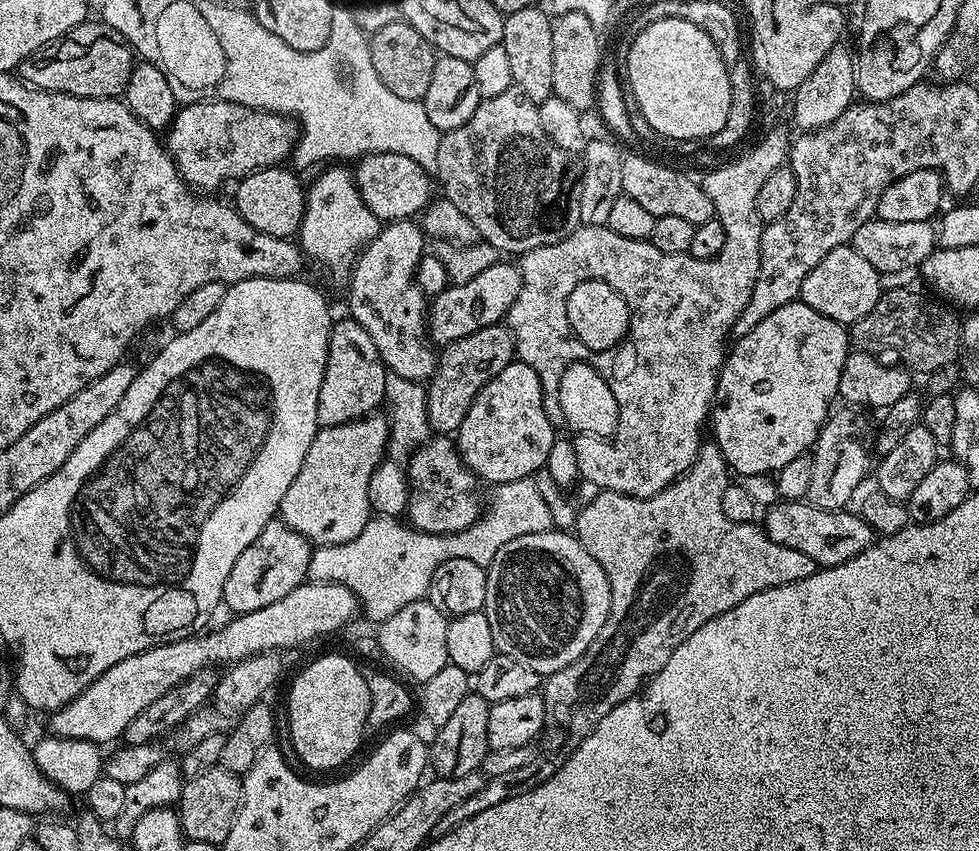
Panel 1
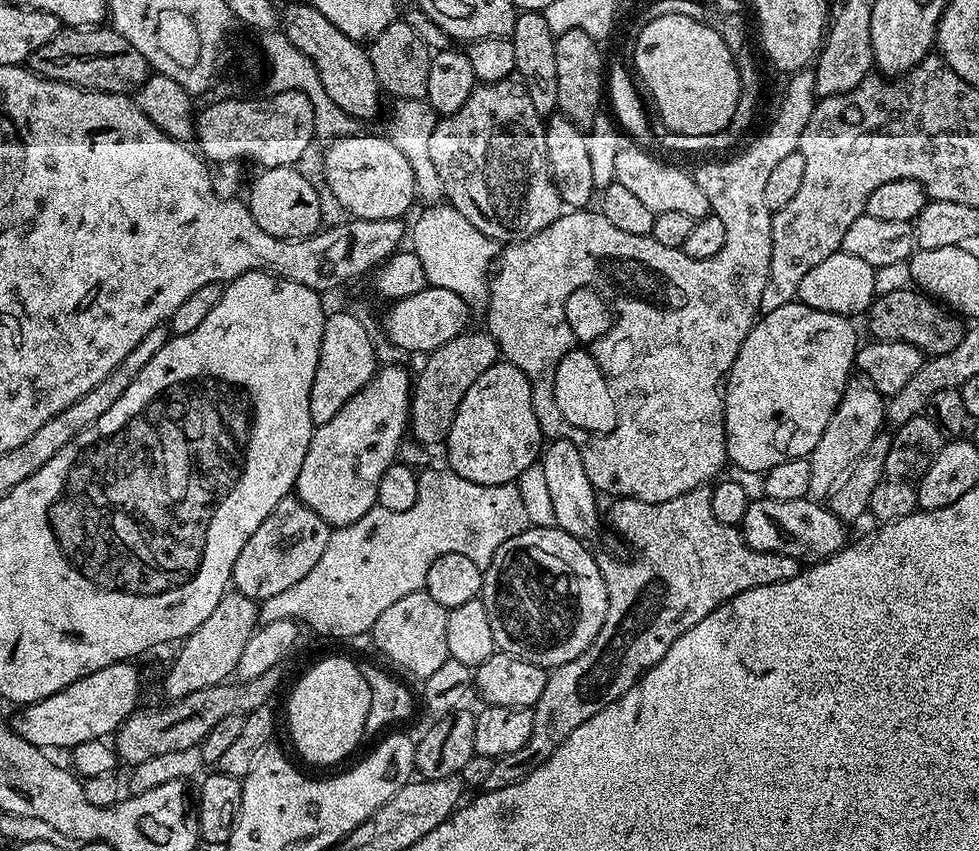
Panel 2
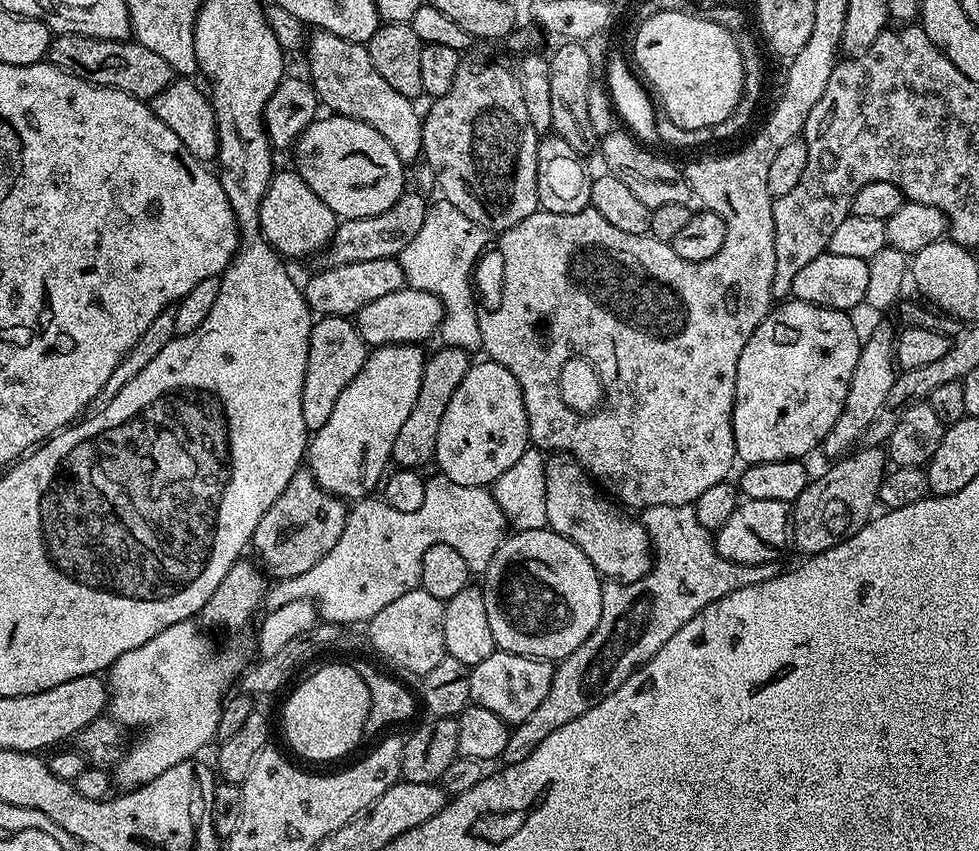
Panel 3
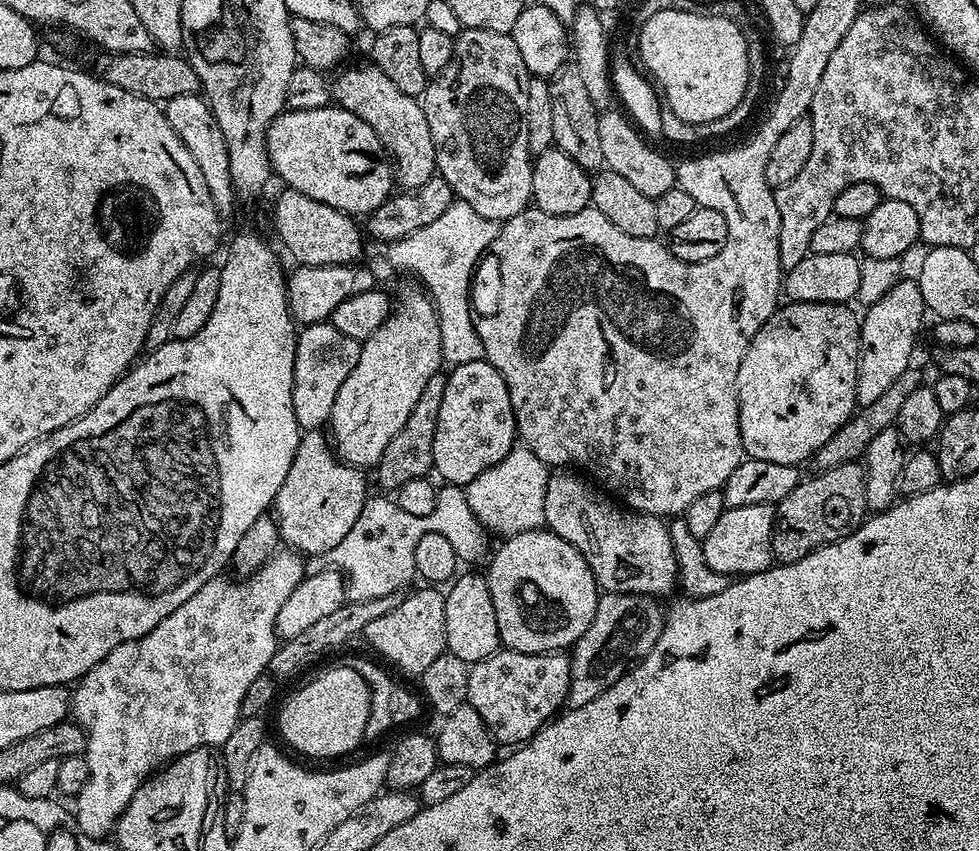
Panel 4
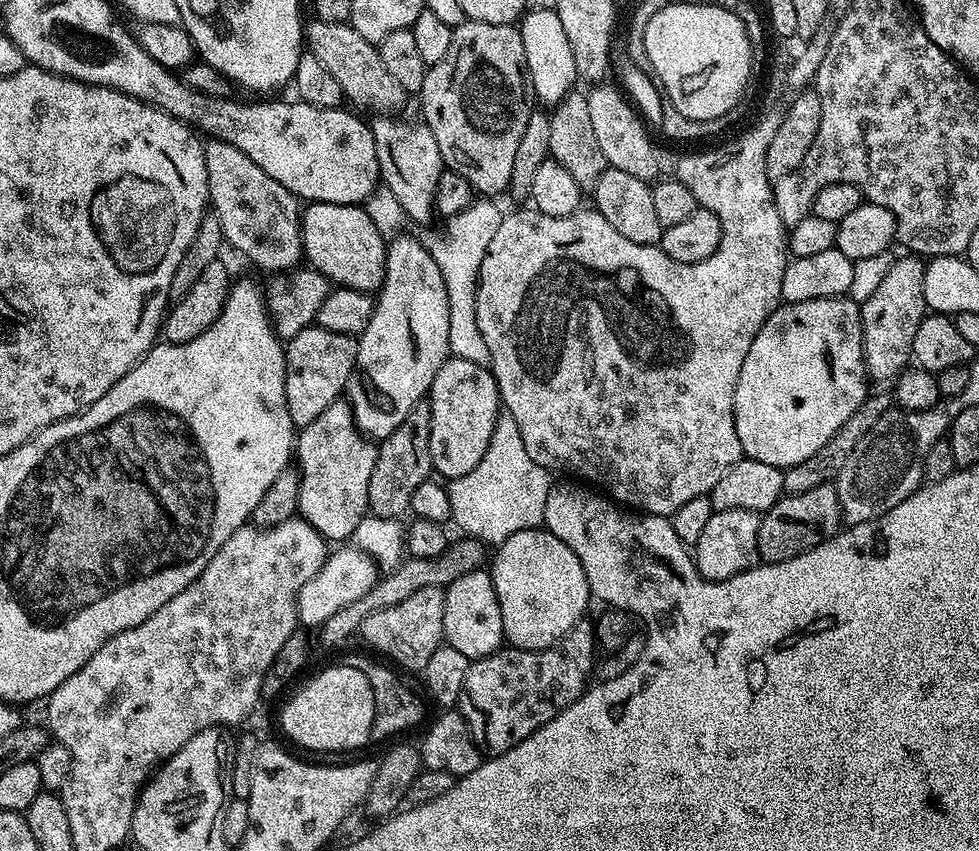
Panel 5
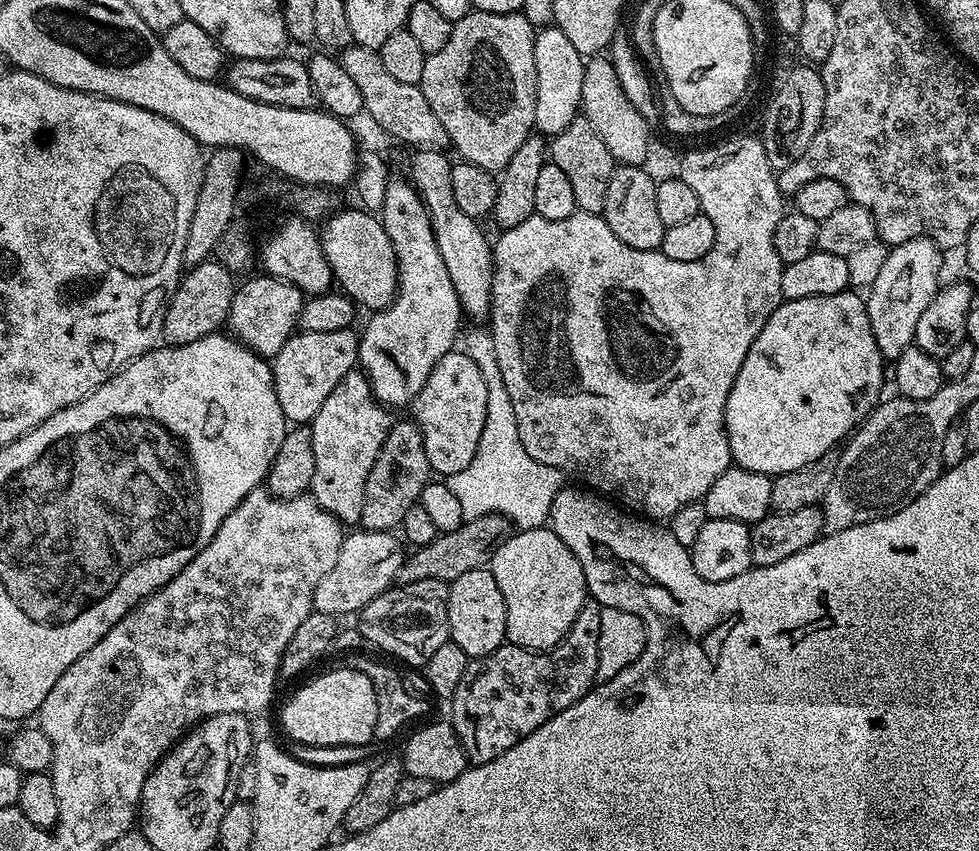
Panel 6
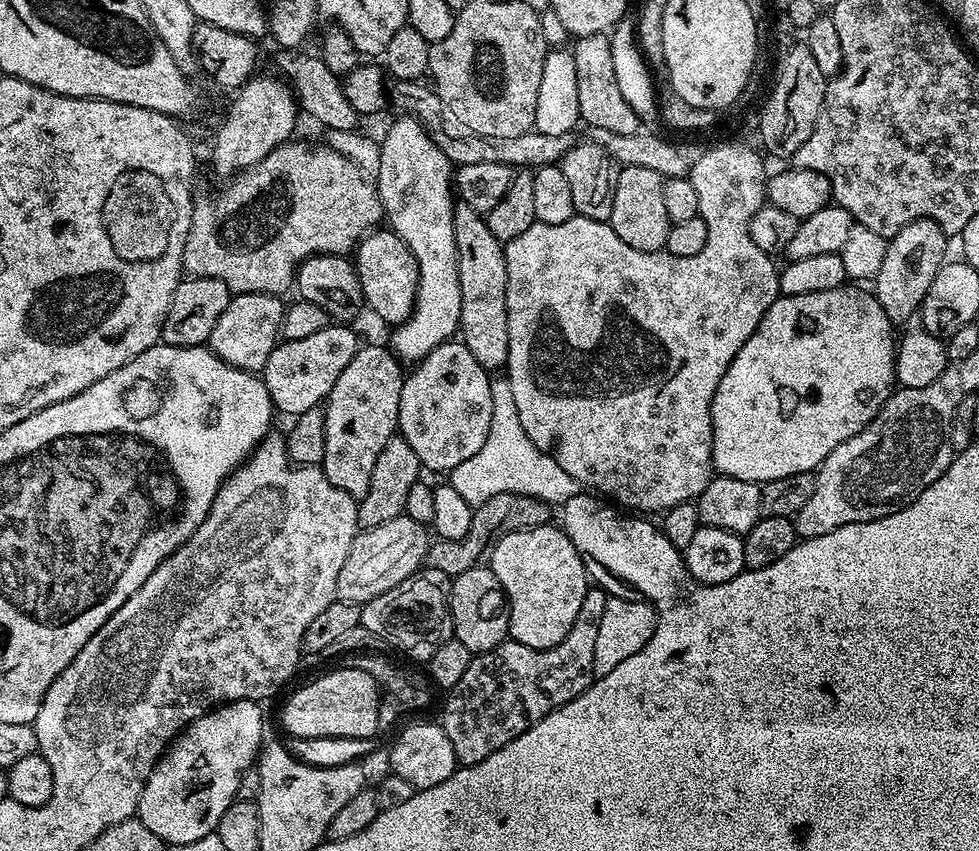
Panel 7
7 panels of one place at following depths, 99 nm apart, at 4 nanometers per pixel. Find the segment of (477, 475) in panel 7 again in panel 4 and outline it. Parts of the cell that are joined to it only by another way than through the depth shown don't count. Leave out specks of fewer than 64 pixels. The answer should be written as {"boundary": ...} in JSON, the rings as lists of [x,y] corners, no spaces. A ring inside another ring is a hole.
{"boundary":[[[453,199],[441,216],[430,226],[422,226],[401,240],[393,240],[387,245],[388,260],[404,272],[409,268],[417,276],[419,283],[436,307],[438,330],[440,331],[440,355],[460,356],[461,361],[483,360],[482,338],[478,338],[476,320],[472,316],[472,300],[468,297],[468,287],[472,284],[472,271],[484,251],[491,249],[500,233],[500,224],[490,218],[482,218],[474,206]],[[517,443],[504,458],[490,470],[482,470],[464,488],[464,497],[470,504],[474,518],[489,533],[497,532],[500,538],[517,536],[523,532],[535,532],[545,527],[546,482],[549,465],[543,464],[524,443]]]}

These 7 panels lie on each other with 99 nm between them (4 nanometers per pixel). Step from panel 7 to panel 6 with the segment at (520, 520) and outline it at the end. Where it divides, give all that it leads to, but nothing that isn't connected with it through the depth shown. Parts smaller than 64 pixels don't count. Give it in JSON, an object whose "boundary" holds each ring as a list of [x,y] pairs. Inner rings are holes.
{"boundary":[[[486,514],[482,518],[465,520],[462,526],[458,526],[458,530],[441,532],[434,542],[405,555],[404,565],[398,570],[396,580],[400,584],[422,582],[423,580],[443,580],[445,582],[457,580],[469,570],[485,567],[489,563],[496,545],[507,540],[509,535],[510,522],[505,516]]]}

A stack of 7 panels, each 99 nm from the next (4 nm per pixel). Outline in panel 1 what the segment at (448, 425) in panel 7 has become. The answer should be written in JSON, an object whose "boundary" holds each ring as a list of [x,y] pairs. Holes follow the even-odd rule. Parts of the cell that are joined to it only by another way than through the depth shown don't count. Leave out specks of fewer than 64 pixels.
{"boundary":[[[519,358],[506,366],[502,374],[494,374],[494,378],[490,378],[490,382],[478,390],[478,398],[474,398],[470,410],[466,410],[466,419],[454,434],[456,449],[464,465],[481,481],[489,480],[492,486],[535,477],[547,465],[550,446],[554,446],[557,438],[557,425],[546,418],[546,406],[542,406],[542,382],[538,382],[535,370]]]}

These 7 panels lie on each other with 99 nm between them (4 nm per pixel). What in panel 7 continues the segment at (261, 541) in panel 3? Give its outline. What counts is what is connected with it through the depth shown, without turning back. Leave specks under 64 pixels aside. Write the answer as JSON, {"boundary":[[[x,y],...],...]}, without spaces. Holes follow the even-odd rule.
{"boundary":[[[368,344],[357,347],[354,358],[342,370],[338,382],[334,382],[334,390],[330,390],[328,399],[323,405],[326,418],[326,454],[322,461],[322,467],[326,478],[338,486],[338,490],[344,490],[346,494],[359,501],[370,490],[370,474],[374,474],[374,462],[378,462],[378,454],[382,454],[382,446],[390,442],[392,436],[398,432],[398,402],[402,394],[405,373],[400,372],[402,367],[391,347],[380,344]]]}

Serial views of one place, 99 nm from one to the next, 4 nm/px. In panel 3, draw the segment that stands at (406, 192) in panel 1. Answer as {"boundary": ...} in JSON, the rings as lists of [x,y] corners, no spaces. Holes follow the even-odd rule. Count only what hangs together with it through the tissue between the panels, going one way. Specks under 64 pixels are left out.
{"boundary":[[[325,115],[313,120],[311,126],[294,145],[296,152],[295,171],[300,177],[330,206],[337,218],[353,220],[354,218],[370,218],[374,214],[382,214],[398,202],[398,198],[406,191],[404,172],[406,165],[394,154],[394,146],[361,120],[349,116]]]}

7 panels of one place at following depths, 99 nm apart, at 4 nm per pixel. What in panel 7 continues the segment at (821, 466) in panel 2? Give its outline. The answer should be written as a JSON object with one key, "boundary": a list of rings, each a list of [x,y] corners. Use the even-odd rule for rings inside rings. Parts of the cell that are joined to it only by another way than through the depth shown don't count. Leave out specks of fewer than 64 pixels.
{"boundary":[[[915,220],[902,226],[898,234],[890,237],[886,258],[882,258],[882,270],[878,270],[874,281],[874,295],[882,310],[886,310],[892,319],[893,325],[900,326],[903,320],[908,320],[911,316],[913,318],[920,312],[934,276],[946,261],[944,251],[948,244],[949,237],[944,235],[938,222],[933,220]]]}

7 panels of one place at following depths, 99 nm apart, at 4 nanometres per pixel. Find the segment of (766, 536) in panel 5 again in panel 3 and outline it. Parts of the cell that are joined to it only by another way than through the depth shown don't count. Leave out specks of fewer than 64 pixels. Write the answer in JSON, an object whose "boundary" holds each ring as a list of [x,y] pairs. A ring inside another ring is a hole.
{"boundary":[[[883,447],[853,450],[847,456],[837,459],[833,468],[828,468],[820,477],[809,479],[806,490],[798,494],[798,498],[790,508],[790,540],[803,554],[815,554],[830,550],[834,545],[842,543],[846,538],[858,534],[862,526],[866,526],[874,515],[877,507],[880,487],[886,471],[886,452]]]}

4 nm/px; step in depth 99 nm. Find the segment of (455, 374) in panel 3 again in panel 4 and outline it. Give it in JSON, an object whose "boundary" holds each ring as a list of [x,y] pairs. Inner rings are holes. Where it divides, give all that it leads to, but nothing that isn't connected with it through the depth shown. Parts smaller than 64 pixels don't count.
{"boundary":[[[438,374],[426,382],[418,402],[414,402],[414,410],[410,410],[410,418],[406,418],[402,430],[398,430],[386,450],[382,450],[382,458],[374,468],[382,487],[395,490],[406,486],[406,482],[425,479],[433,471],[434,430],[438,430],[438,409],[442,406],[442,394],[446,394],[447,381],[447,375]]]}

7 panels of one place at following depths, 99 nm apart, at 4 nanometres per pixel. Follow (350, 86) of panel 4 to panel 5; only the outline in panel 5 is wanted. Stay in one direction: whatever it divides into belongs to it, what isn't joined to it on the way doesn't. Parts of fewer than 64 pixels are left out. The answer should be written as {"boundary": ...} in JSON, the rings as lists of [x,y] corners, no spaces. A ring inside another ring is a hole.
{"boundary":[[[380,114],[375,117],[376,121],[371,121],[370,127],[372,129],[372,133],[374,134],[374,150],[378,154],[378,166],[380,167],[380,179],[382,181],[383,187],[388,187],[388,192],[390,195],[396,199],[396,204],[401,208],[402,211],[405,212],[406,215],[409,216],[410,219],[413,220],[416,224],[428,224],[431,220],[434,220],[434,209],[436,203],[434,202],[434,194],[438,190],[438,178],[442,173],[444,173],[444,159],[442,158],[442,154],[438,150],[438,142],[434,142],[434,134],[430,134],[430,126],[426,123],[421,122],[419,119],[416,120],[400,120],[404,118],[397,118],[392,114]]]}

